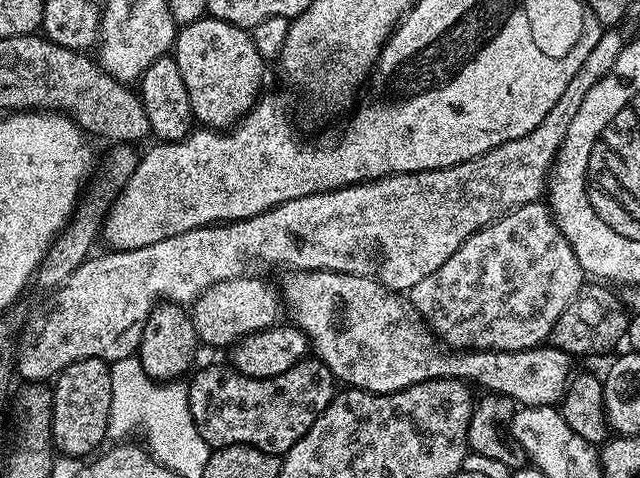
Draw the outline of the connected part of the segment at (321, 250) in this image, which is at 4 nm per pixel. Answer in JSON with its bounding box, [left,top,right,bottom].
[16,29,624,381]

